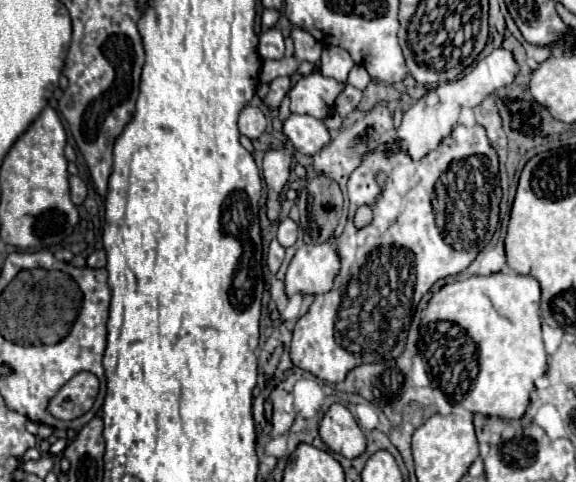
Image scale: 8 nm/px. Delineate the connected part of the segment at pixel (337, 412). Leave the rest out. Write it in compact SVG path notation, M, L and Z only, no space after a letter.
M339 403L325 413L319 425L319 435L331 451L347 459L359 457L367 447L367 439L359 429L355 417L349 413L345 405Z

